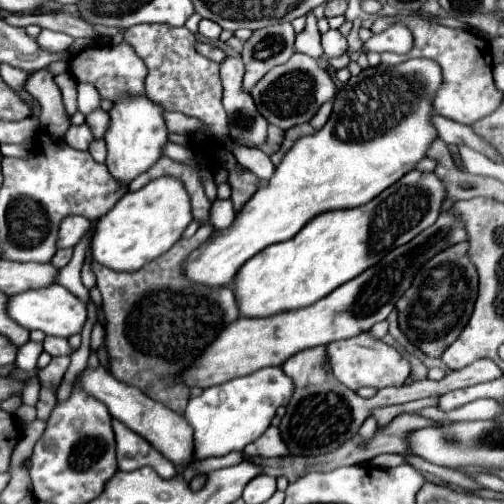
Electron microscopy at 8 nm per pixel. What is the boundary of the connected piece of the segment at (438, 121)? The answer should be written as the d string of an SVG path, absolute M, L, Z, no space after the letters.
M432 115L432 125L434 125L436 133L438 133L438 139L442 139L444 143L452 143L452 145L464 143L464 145L484 153L488 159L502 163L502 159L498 159L498 153L486 141L482 141L478 135L474 135L468 125L450 121L450 119L442 117L442 115Z

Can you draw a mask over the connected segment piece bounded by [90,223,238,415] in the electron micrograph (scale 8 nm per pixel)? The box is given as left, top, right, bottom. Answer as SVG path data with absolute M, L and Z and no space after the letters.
M210 223L202 225L190 239L180 239L170 251L144 265L136 273L116 273L90 261L96 275L96 285L102 293L102 309L106 315L106 349L110 357L110 373L126 383L138 387L150 399L160 401L176 413L184 413L188 403L188 387L176 385L166 387L160 377L166 373L178 373L182 367L190 365L194 357L222 331L226 325L238 319L238 309L234 307L234 295L230 287L208 289L190 283L180 273L182 261L190 251L204 243L212 235L214 227Z

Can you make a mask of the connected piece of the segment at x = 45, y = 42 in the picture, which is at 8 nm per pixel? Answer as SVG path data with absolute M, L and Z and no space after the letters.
M46 29L36 37L36 41L38 41L40 47L44 47L46 51L52 51L52 53L56 53L56 51L70 51L70 47L74 43L74 39L70 35L54 33L54 31L46 31Z

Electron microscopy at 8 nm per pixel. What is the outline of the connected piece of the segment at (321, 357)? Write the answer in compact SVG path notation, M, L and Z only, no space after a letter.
M326 345L304 349L304 351L292 355L282 365L282 371L286 375L290 375L294 379L294 385L296 385L294 397L286 407L284 419L280 421L282 439L286 441L292 455L322 455L322 453L334 451L344 441L354 437L358 433L360 425L370 415L370 411L374 411L378 407L394 405L394 403L406 403L406 401L422 399L422 397L428 397L428 395L434 395L434 393L444 395L452 389L466 387L466 385L476 385L480 381L492 381L492 379L498 379L502 375L502 369L494 361L480 359L474 365L468 365L464 369L450 371L442 381L424 379L424 381L416 381L416 383L410 383L410 385L386 387L386 389L380 389L374 397L362 399L352 389L348 389L346 385L342 385L334 379L332 371L330 371L330 363L326 363Z

